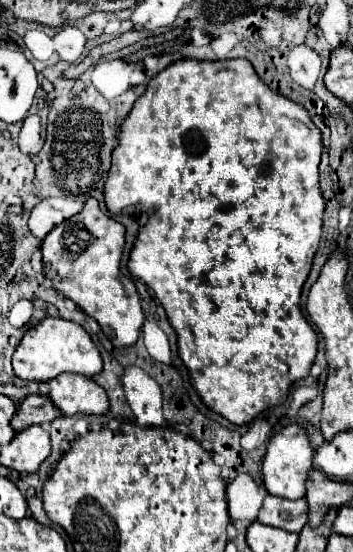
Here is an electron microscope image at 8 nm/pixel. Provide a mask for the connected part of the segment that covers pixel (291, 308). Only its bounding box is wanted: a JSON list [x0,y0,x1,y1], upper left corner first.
[103,58,325,424]

